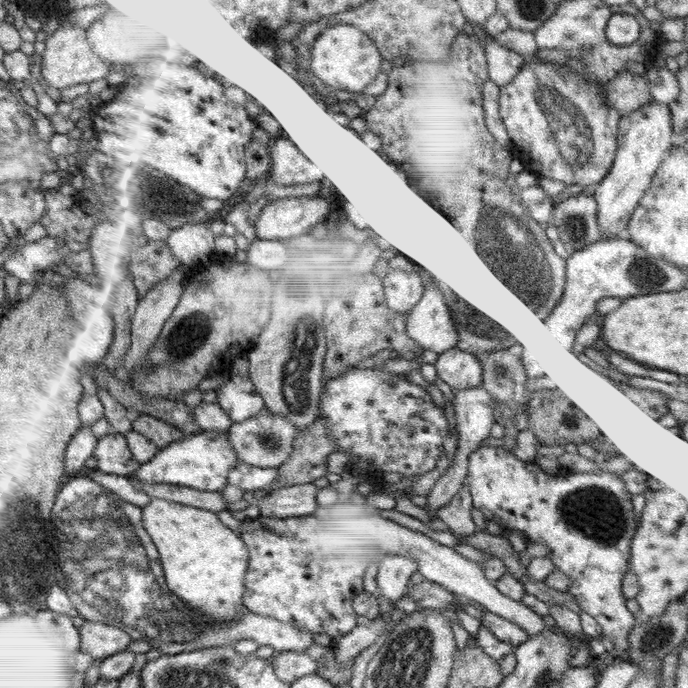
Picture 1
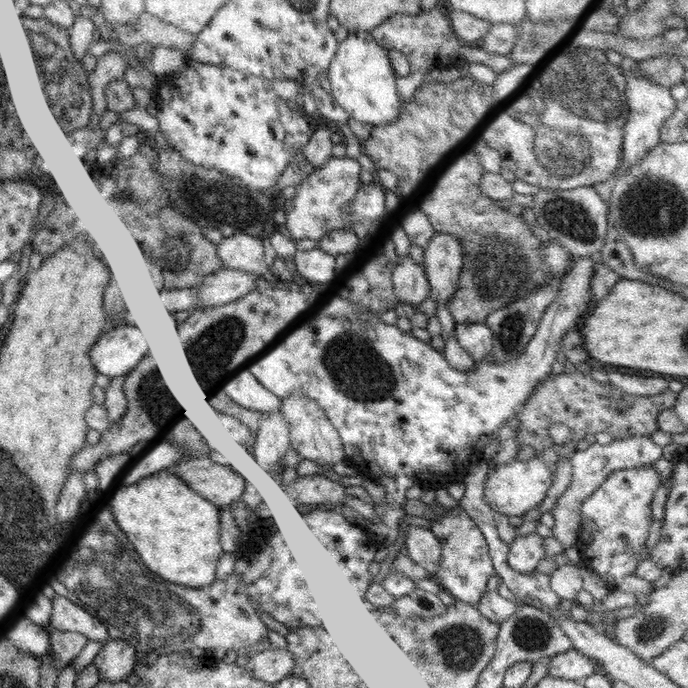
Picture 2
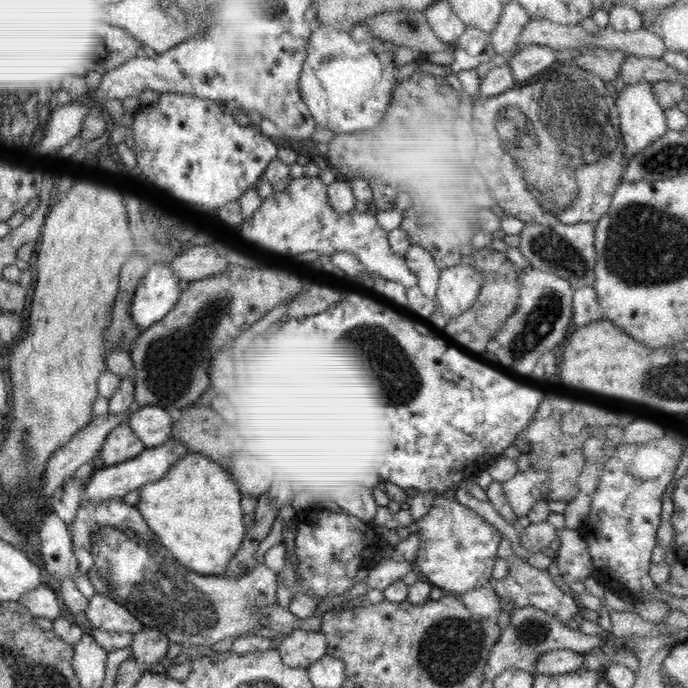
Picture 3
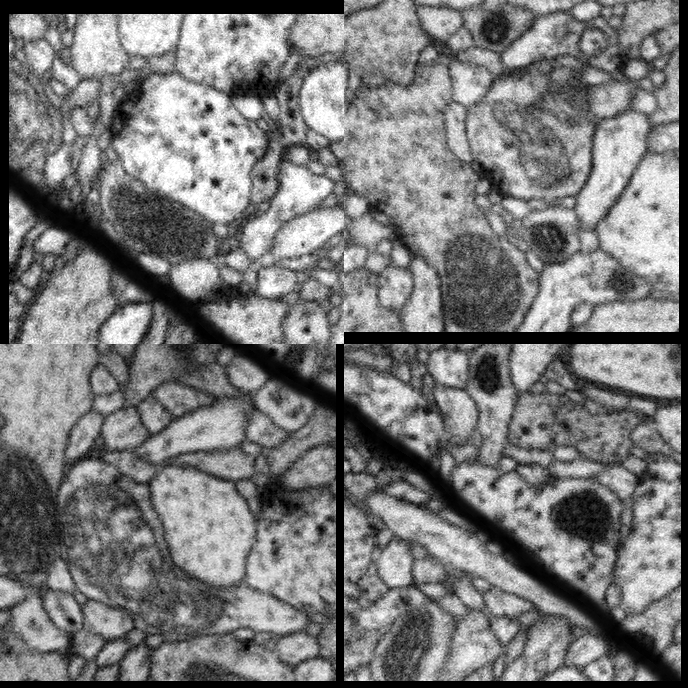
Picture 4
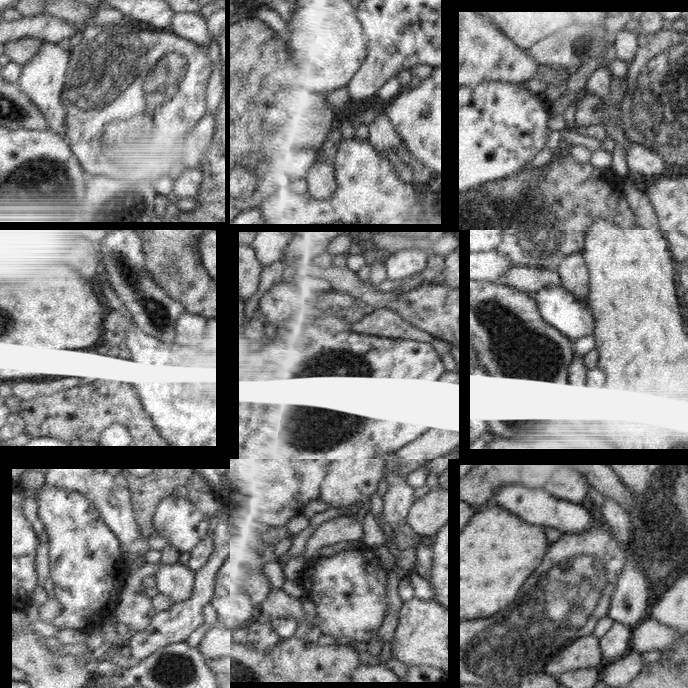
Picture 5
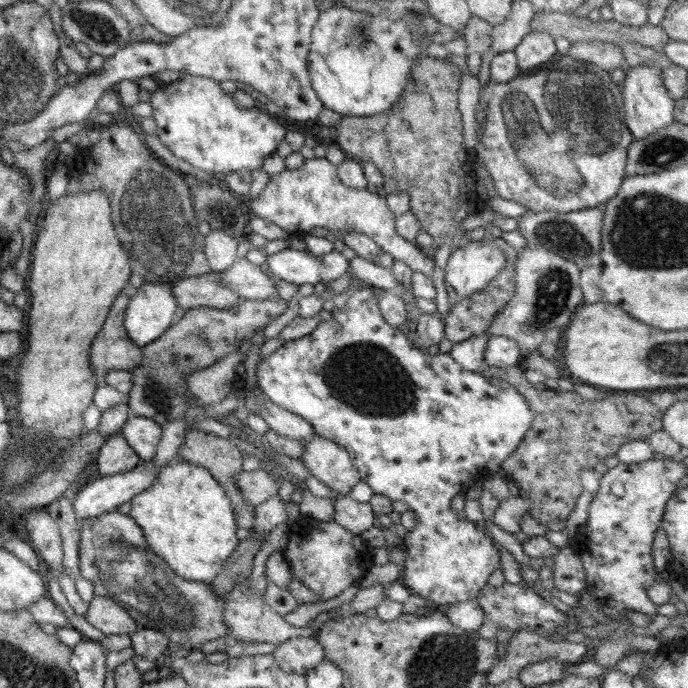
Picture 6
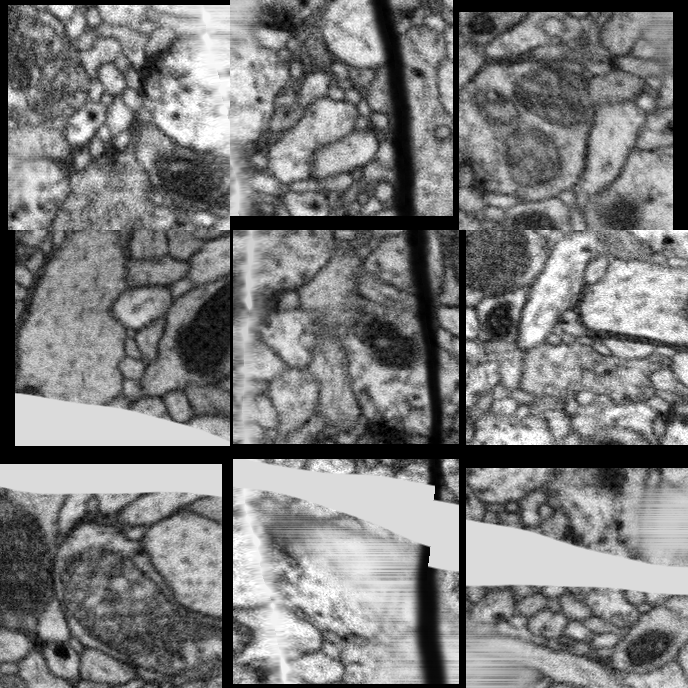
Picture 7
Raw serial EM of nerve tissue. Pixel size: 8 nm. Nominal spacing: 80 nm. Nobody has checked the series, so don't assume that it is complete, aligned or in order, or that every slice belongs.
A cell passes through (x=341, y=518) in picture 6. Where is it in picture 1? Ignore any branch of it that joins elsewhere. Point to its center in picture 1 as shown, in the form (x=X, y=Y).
(x=297, y=501)

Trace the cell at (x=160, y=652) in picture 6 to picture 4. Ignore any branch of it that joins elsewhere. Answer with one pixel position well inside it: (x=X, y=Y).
(x=134, y=671)

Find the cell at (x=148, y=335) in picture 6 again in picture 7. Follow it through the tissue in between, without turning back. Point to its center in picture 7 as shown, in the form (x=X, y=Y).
(x=136, y=308)

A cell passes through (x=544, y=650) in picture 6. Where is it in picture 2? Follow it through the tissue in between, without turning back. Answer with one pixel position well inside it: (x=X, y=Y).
(x=530, y=634)

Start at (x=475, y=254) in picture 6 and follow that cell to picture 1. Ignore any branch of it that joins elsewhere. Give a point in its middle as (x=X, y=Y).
(x=429, y=325)

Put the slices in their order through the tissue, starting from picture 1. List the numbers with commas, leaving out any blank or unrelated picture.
1, 4, 7, 2, 5, 3, 6

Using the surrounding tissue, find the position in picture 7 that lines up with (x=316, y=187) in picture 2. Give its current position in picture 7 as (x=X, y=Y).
(x=306, y=133)

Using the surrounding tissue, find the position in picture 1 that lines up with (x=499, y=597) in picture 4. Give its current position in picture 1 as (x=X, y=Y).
(x=491, y=619)

